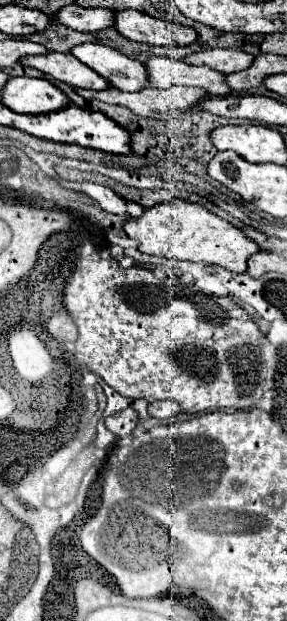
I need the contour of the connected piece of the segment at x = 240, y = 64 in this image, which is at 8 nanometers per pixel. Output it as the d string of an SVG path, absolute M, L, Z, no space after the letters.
M204 49L186 57L190 65L206 65L220 73L236 73L248 69L254 63L254 55L238 49Z

